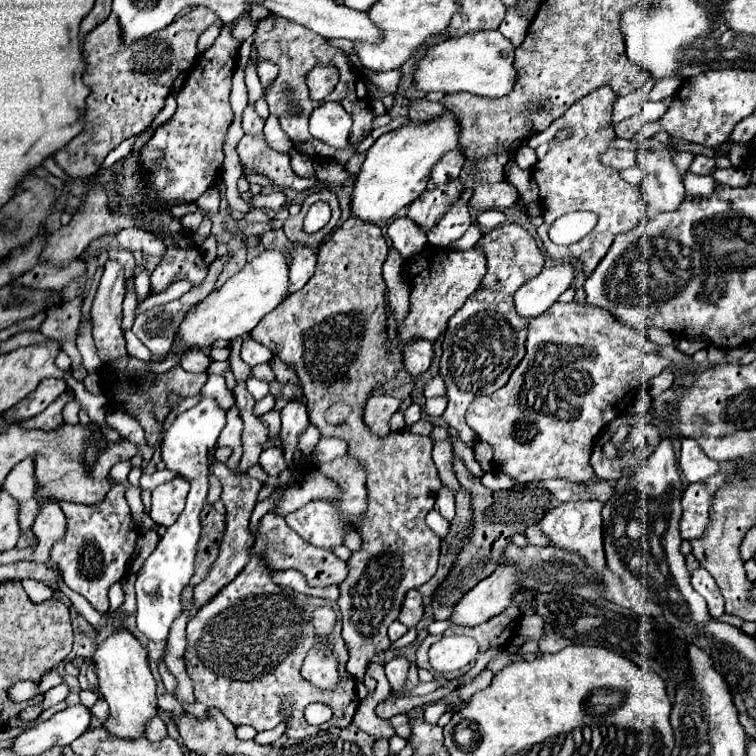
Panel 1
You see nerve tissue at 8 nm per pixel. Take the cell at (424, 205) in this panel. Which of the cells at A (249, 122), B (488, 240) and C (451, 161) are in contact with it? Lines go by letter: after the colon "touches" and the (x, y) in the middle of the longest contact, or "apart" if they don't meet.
A: apart
B: apart
C: touches (446, 184)

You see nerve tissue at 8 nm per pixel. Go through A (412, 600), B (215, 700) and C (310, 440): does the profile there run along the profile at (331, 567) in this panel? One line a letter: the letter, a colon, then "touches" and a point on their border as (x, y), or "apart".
A: apart
B: touches (264, 560)
C: apart

